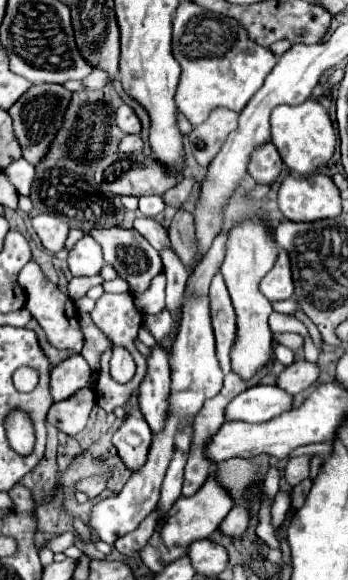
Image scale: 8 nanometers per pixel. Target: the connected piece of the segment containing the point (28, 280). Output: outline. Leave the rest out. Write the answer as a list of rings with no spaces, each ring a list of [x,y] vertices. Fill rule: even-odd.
[[[29,261],[19,277],[17,277],[19,285],[25,289],[27,293],[27,309],[31,311],[31,315],[39,321],[39,325],[45,329],[49,341],[57,347],[57,349],[69,349],[73,353],[81,351],[83,349],[83,333],[81,333],[81,325],[79,325],[79,313],[77,313],[77,307],[75,303],[57,289],[57,285],[53,285],[45,275],[43,271],[39,269],[39,265],[35,261]]]

